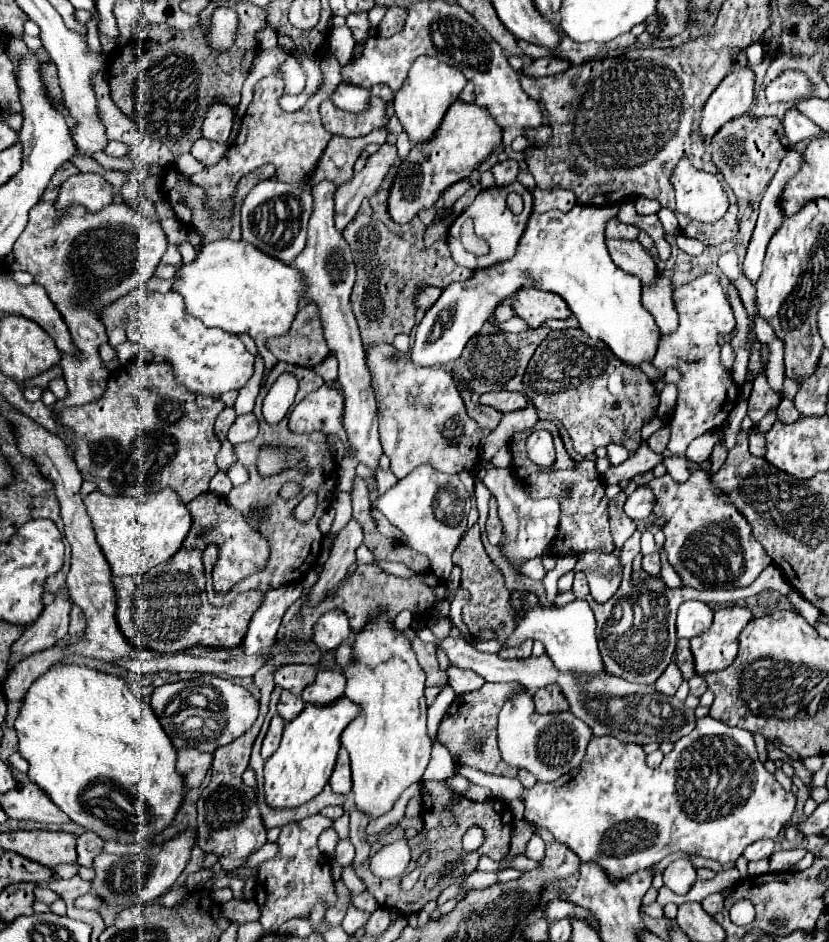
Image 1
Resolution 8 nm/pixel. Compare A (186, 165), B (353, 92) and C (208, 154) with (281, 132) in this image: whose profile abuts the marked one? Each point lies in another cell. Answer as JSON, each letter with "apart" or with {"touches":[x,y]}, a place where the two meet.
{"A":{"touches":[197,171]},"B":{"touches":[336,89]},"C":{"touches":[219,160]}}

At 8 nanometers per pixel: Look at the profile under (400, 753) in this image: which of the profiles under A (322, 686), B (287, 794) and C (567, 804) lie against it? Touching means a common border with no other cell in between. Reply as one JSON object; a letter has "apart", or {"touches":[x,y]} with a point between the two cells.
{"A":{"touches":[346,681]},"B":{"touches":[351,720]},"C":{"touches":[429,760]}}

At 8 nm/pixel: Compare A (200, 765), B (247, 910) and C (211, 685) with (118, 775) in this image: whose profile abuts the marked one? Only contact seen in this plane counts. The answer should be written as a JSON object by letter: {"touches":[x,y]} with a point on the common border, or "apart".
{"A":{"touches":[177,771]},"B":"apart","C":{"touches":[161,725]}}

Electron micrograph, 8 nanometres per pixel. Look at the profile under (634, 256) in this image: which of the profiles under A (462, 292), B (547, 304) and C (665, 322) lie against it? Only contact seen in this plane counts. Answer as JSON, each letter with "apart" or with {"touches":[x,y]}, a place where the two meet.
{"A":{"touches":[617,265]},"B":"apart","C":{"touches":[652,281]}}

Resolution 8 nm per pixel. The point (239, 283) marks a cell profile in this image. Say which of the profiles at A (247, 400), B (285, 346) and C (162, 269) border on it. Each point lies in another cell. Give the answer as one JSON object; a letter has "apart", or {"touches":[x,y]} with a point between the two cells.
{"A":{"touches":[263,369]},"B":{"touches":[280,335]},"C":{"touches":[176,272]}}

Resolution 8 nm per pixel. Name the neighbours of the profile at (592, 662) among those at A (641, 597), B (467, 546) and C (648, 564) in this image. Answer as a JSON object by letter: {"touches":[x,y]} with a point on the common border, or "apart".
{"A":{"touches":[596,630]},"B":{"touches":[512,631]},"C":"apart"}

